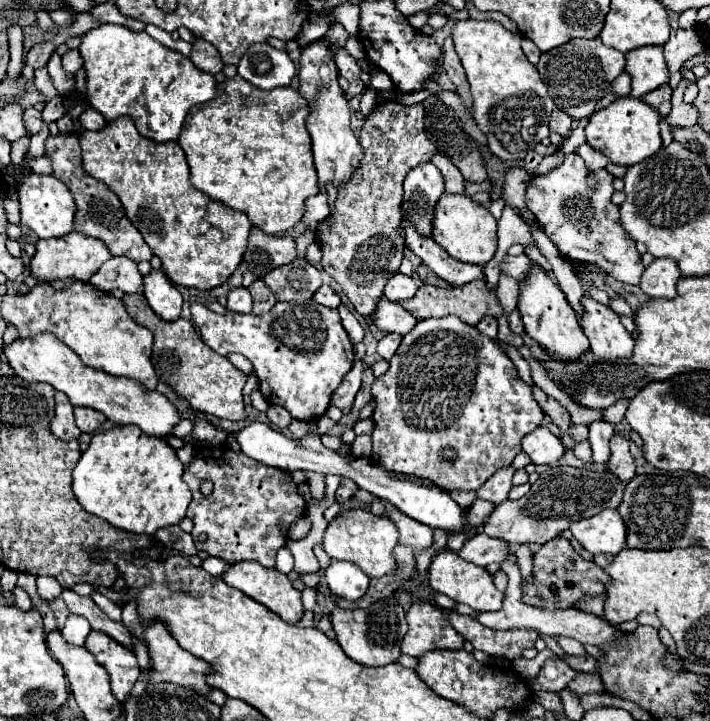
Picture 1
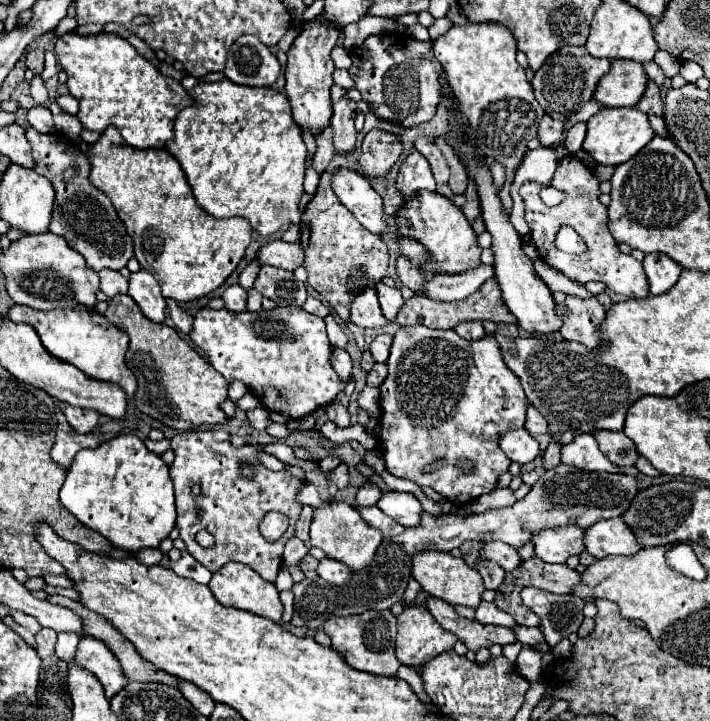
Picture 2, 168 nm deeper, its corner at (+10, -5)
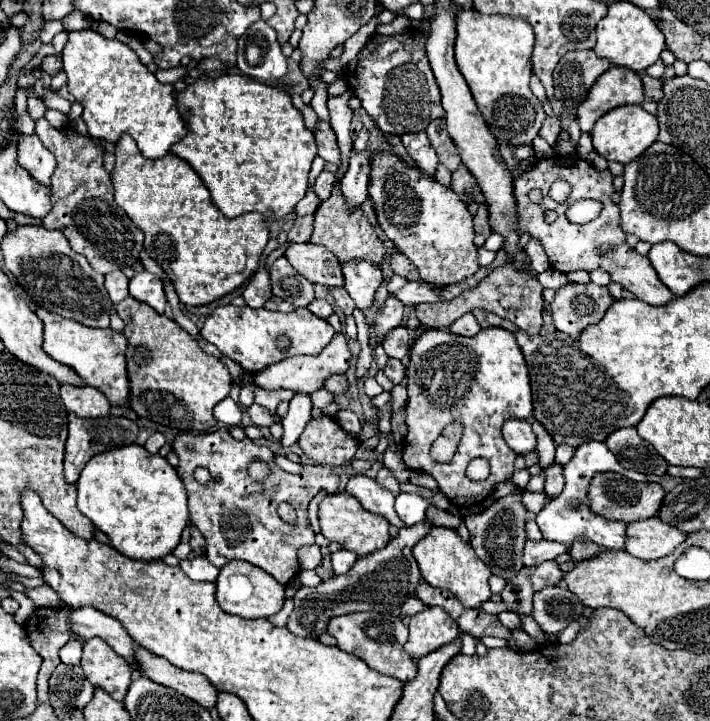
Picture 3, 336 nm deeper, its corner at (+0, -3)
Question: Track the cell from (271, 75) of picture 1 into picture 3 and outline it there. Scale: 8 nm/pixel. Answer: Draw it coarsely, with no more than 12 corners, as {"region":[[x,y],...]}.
{"region":[[259,20],[239,38],[237,68],[255,80],[287,74],[275,30]]}

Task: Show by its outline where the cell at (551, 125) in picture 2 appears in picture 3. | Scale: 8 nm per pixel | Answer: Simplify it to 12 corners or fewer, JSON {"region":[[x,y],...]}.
{"region":[[555,116],[543,120],[539,136],[555,144],[559,136],[559,120]]}

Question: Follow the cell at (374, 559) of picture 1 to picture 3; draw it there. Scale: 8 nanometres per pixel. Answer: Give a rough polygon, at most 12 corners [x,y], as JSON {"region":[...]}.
{"region":[[349,492],[319,504],[321,534],[357,556],[391,538],[391,524]]}

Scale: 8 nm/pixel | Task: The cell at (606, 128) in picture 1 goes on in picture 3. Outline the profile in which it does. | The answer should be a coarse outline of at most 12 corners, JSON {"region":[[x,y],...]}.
{"region":[[617,106],[591,130],[595,152],[629,164],[655,142],[655,116]]}

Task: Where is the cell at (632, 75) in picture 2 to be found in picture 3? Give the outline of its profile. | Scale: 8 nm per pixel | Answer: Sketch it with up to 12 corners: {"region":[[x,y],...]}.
{"region":[[609,68],[577,106],[579,128],[611,108],[641,104],[643,84],[627,68]]}

